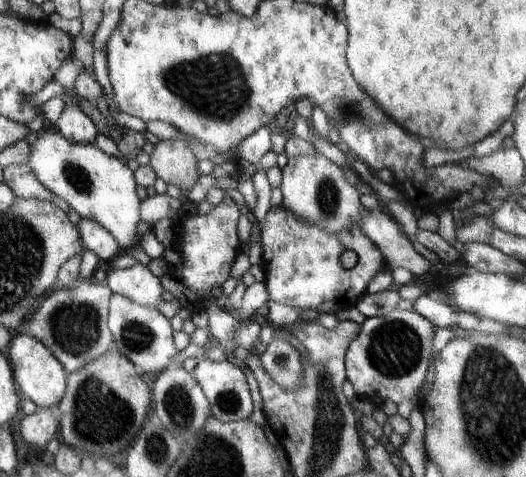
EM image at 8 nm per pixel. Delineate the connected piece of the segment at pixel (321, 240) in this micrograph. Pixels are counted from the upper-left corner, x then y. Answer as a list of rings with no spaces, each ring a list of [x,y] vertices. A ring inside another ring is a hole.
[[[270,207],[264,218],[264,226],[261,228],[262,246],[262,268],[265,271],[264,280],[269,294],[269,300],[279,302],[286,306],[298,306],[298,308],[311,308],[318,313],[337,313],[339,310],[348,308],[367,294],[368,284],[378,272],[392,265],[392,261],[387,261],[380,249],[372,244],[372,241],[356,226],[348,225],[347,229],[324,232],[323,228],[309,223],[304,219],[295,217],[295,214],[284,208]],[[345,250],[356,252],[357,263],[351,269],[342,267],[340,255]]]

